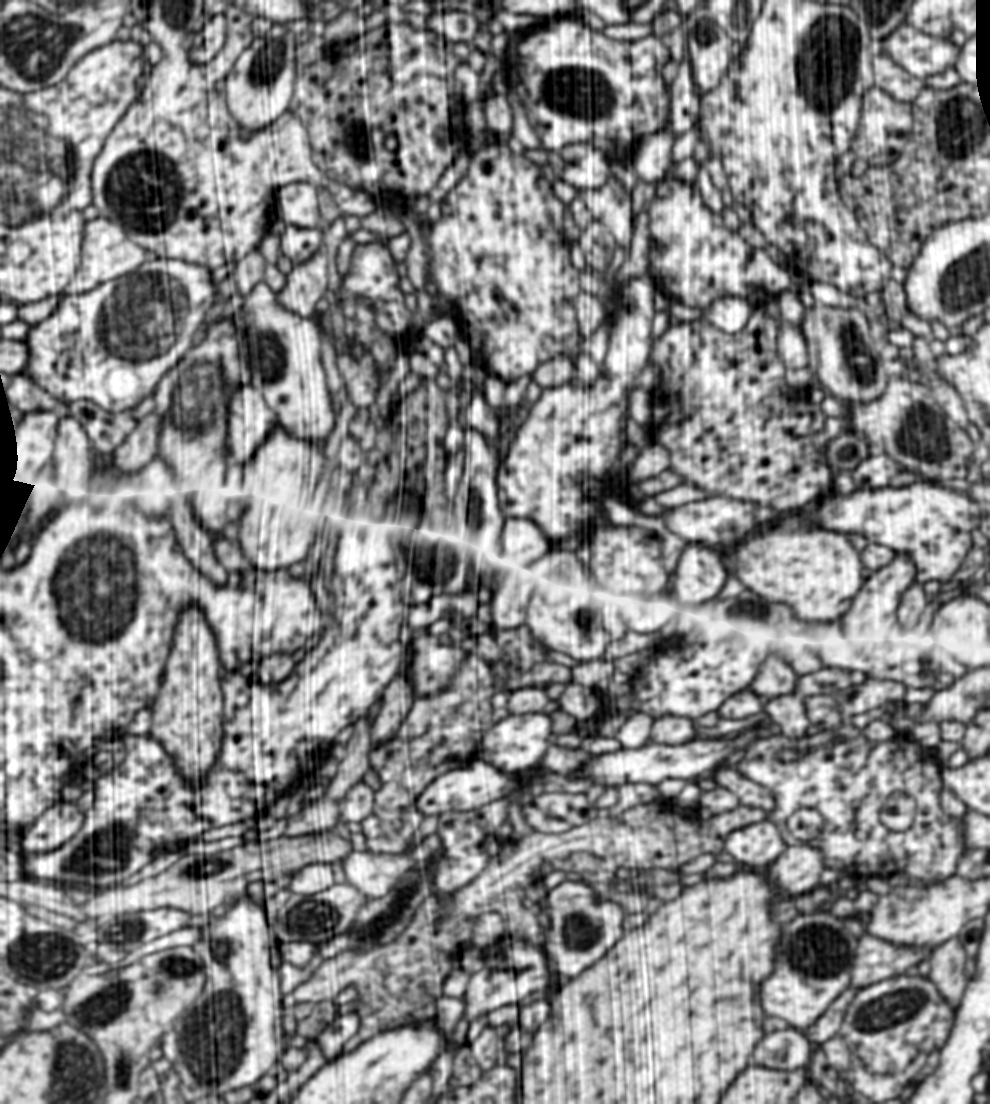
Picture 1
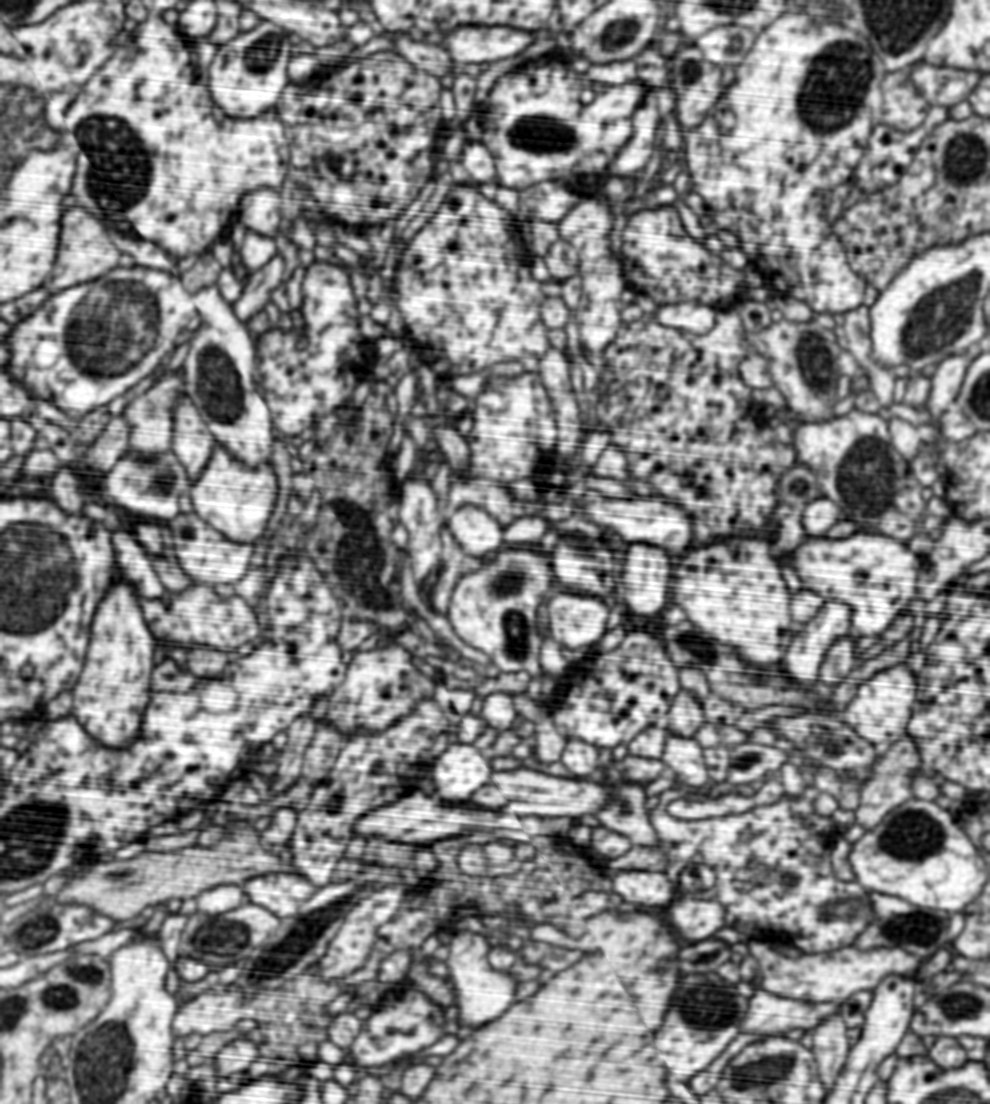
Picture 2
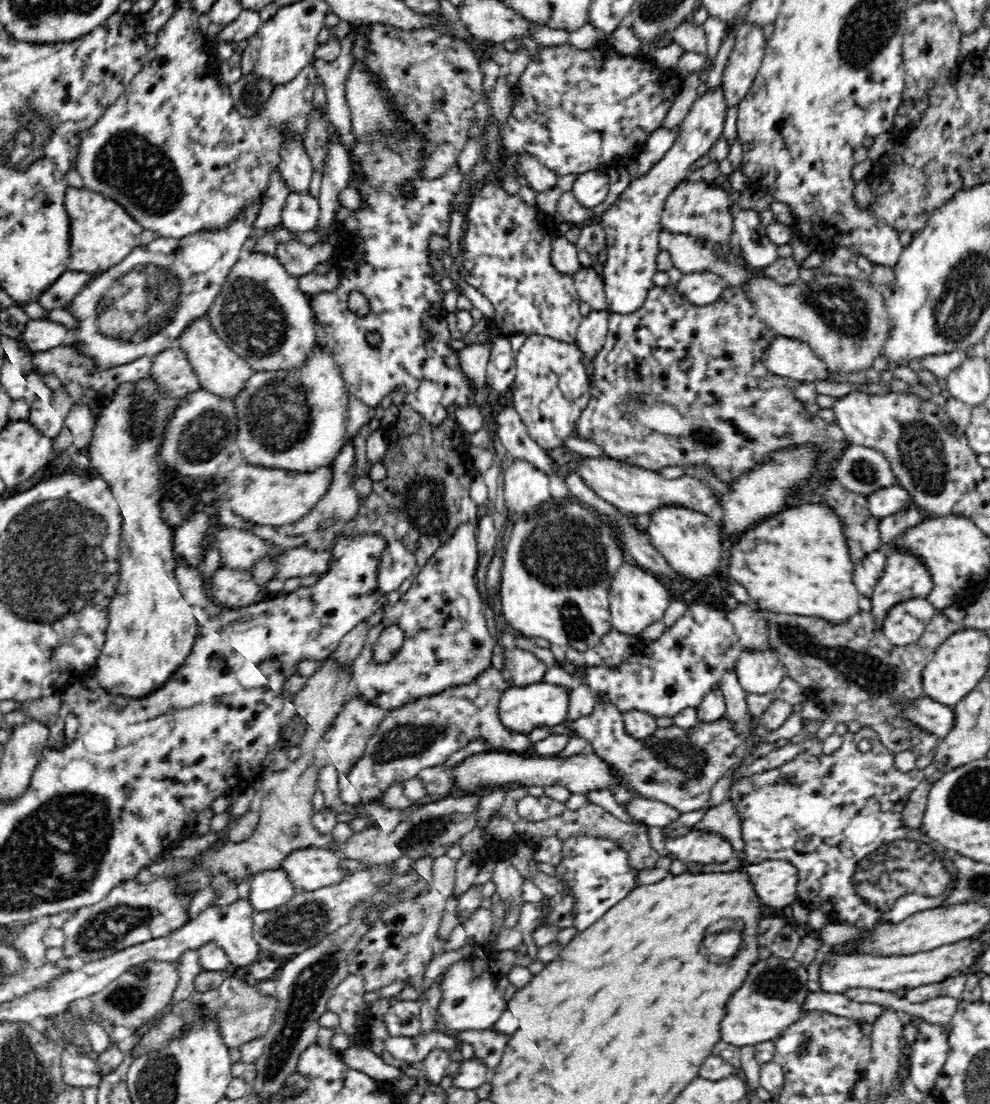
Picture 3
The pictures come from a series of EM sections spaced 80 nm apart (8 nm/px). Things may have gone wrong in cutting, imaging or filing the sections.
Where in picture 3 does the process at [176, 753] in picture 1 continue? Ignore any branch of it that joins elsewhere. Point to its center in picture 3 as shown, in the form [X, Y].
[151, 633]

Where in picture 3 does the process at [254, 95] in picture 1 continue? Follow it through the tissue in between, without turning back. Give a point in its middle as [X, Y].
[282, 47]

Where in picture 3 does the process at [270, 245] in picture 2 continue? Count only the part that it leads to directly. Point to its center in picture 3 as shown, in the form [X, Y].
[301, 213]

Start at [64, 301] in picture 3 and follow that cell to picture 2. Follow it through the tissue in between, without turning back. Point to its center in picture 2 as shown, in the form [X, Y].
[16, 310]

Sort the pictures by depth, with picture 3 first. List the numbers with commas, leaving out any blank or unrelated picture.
3, 2, 1

